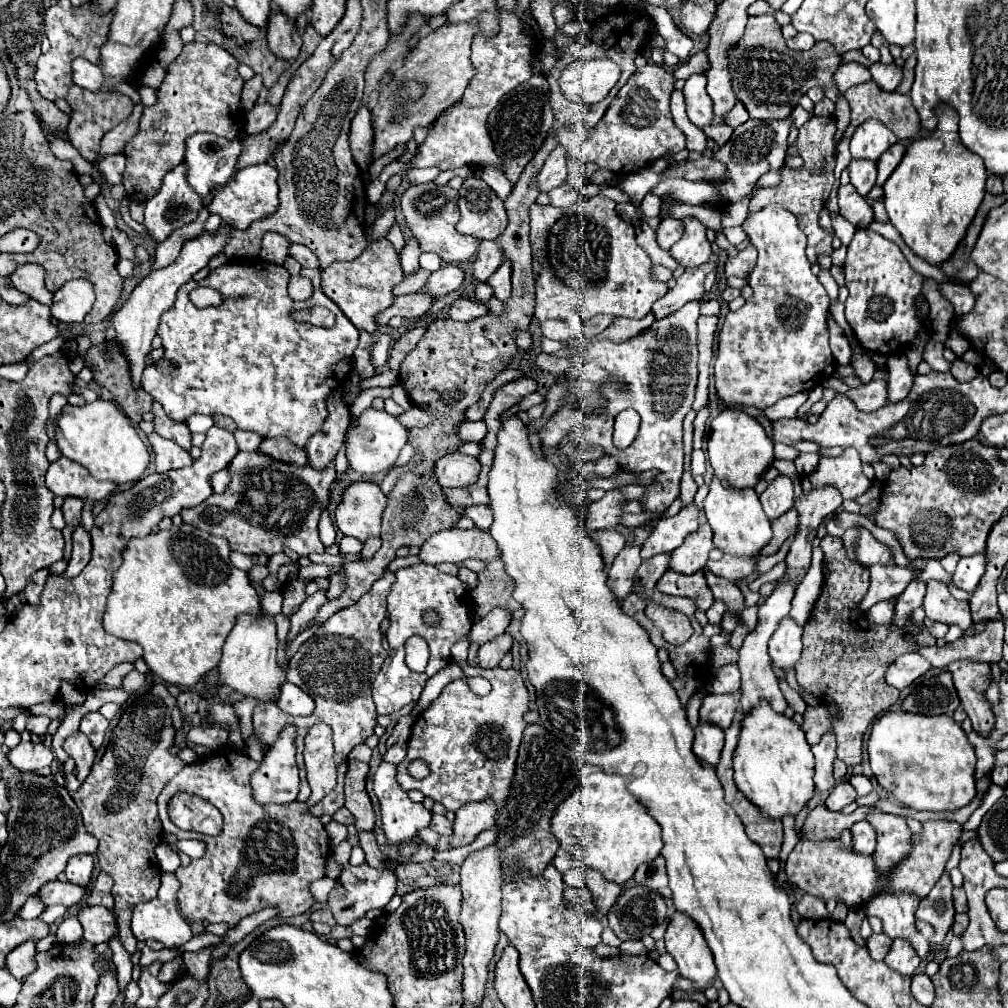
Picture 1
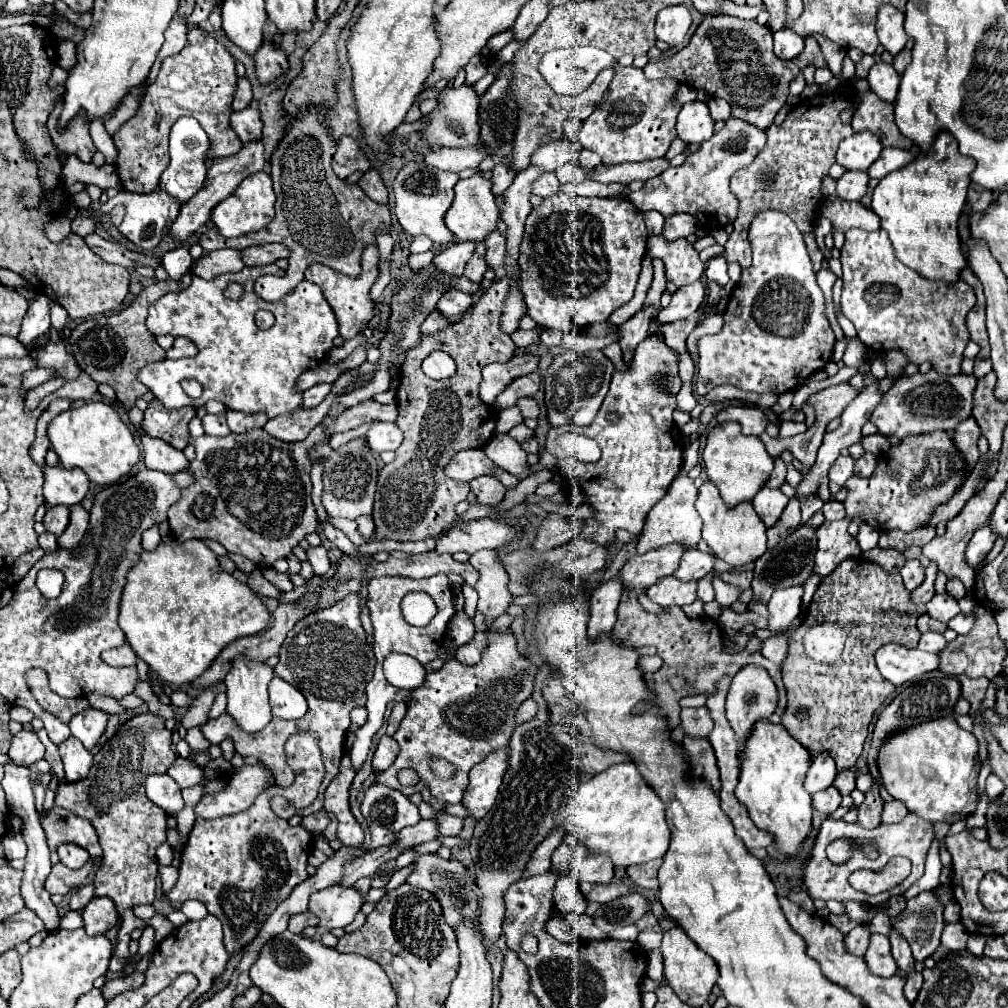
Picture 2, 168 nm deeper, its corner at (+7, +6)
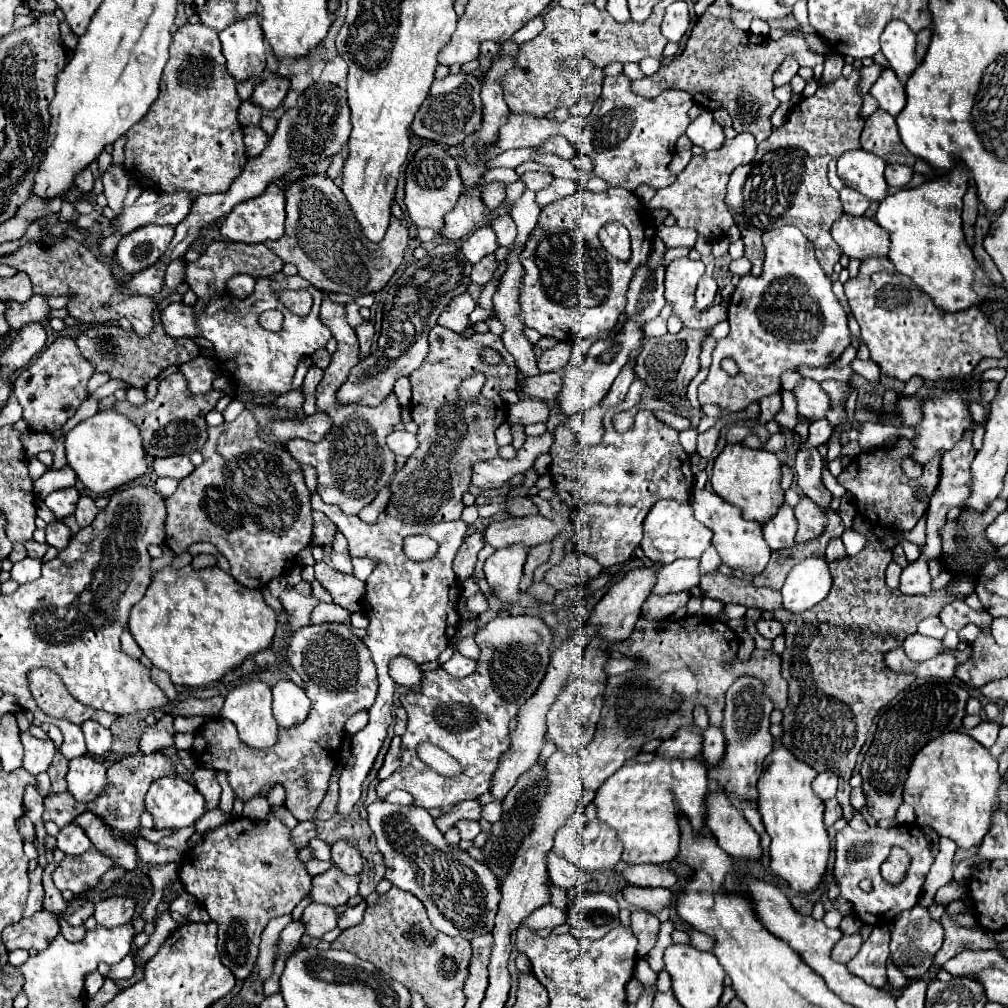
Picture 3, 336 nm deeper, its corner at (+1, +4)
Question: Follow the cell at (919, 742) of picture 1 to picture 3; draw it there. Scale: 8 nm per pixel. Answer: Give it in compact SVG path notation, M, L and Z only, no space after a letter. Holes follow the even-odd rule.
M946 732L930 740L924 750L920 750L912 758L908 778L904 782L904 802L914 808L918 826L930 826L936 834L952 838L960 848L970 848L974 844L980 844L990 830L990 816L994 810L992 804L996 800L998 784L998 762L990 756L988 748L980 746L972 736L964 732Z

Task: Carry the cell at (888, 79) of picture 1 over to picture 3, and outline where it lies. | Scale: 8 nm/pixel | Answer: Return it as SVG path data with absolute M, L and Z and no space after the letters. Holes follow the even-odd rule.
M890 68L882 70L880 78L870 88L870 94L878 100L880 108L890 112L892 116L896 116L904 108L904 104L906 104L904 84L898 80L896 72L892 72Z

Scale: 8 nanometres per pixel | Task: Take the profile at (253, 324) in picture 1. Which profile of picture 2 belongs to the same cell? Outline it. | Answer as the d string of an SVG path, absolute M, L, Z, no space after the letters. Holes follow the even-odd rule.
M268 264L244 268L238 274L222 274L214 280L192 276L192 284L186 290L168 292L150 306L146 326L154 336L184 336L198 348L198 356L194 358L148 364L138 374L140 382L146 384L168 410L184 406L200 408L208 400L218 400L230 410L264 410L270 418L274 418L280 414L290 414L302 406L302 394L294 390L296 380L314 364L314 360L320 362L320 358L326 358L328 350L332 348L332 340L338 336L338 322L322 290L306 280L300 282L284 300L264 302L252 290L254 280L262 274L284 276L284 270L276 264ZM230 282L244 286L244 294L238 300L228 300L224 296L224 288ZM262 308L270 310L276 318L274 326L268 330L260 330L254 324L254 314ZM182 378L194 378L200 382L204 388L202 396L190 400L180 386Z

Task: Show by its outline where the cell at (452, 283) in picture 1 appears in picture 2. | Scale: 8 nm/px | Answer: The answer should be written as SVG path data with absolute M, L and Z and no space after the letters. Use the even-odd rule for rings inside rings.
M452 242L448 248L444 248L438 256L434 256L434 266L446 274L462 276L464 266L470 260L470 254L474 254L476 242Z

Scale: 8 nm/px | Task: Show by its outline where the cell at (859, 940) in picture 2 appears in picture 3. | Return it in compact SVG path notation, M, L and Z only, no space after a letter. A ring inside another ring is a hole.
M860 934L842 936L842 940L840 940L840 942L834 946L834 950L832 950L832 958L834 958L836 962L846 964L846 962L850 962L850 960L858 954L860 946L862 946L862 936L860 936Z

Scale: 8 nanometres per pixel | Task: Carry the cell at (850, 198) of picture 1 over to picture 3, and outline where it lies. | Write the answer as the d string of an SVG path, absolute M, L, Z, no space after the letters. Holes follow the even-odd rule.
M842 216L832 224L832 238L848 258L870 258L888 254L888 232L868 216Z

